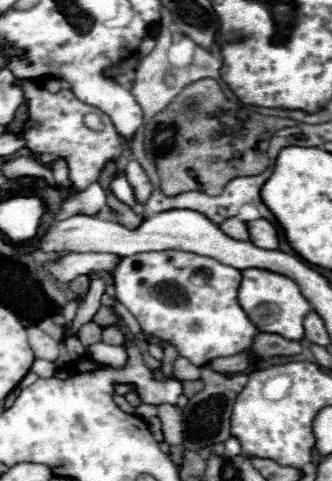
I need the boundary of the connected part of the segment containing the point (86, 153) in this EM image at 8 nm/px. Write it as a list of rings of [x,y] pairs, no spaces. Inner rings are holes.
[[[19,80],[19,86],[23,90],[23,98],[25,98],[27,114],[29,114],[29,118],[23,126],[25,148],[29,148],[29,152],[33,152],[35,160],[41,166],[45,166],[45,160],[53,160],[53,156],[65,156],[65,162],[69,164],[69,180],[75,190],[81,192],[89,184],[97,182],[105,164],[121,158],[121,154],[123,154],[121,138],[119,138],[113,122],[109,120],[109,116],[105,116],[99,108],[81,104],[81,100],[77,100],[73,96],[73,92],[67,88],[53,94],[47,88],[43,88],[31,80]],[[89,112],[95,112],[103,118],[105,130],[91,130],[89,126],[85,126],[83,118]]]

